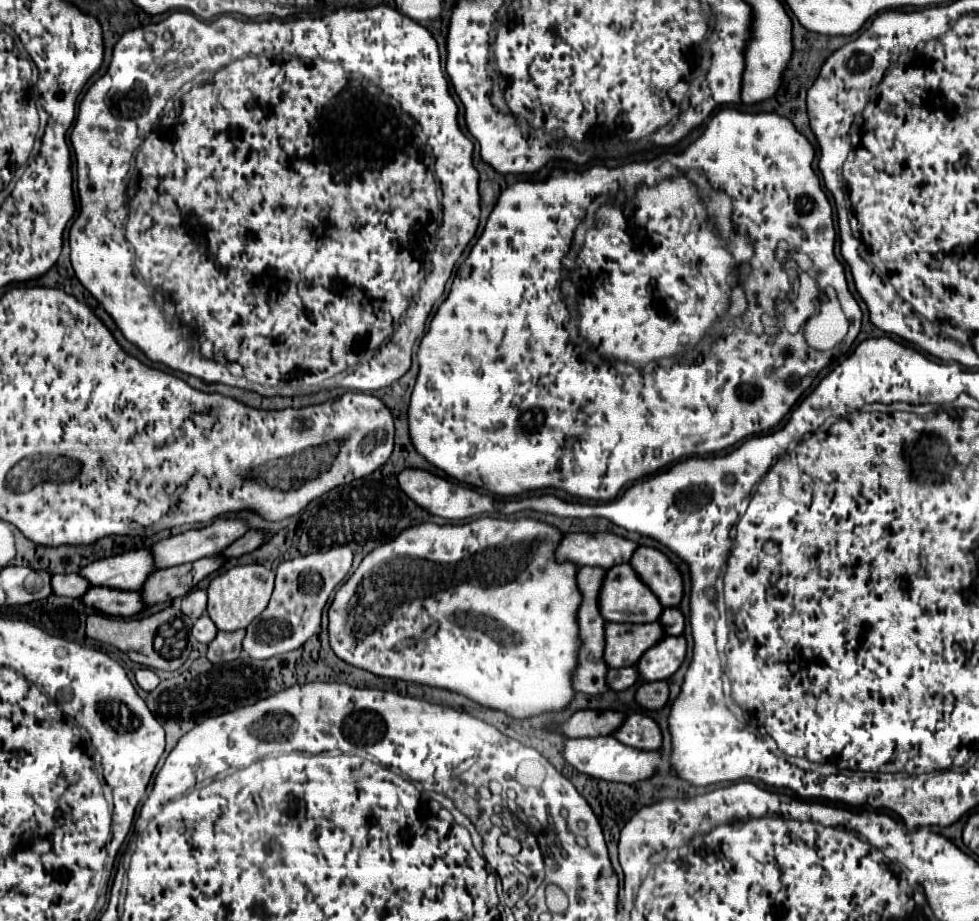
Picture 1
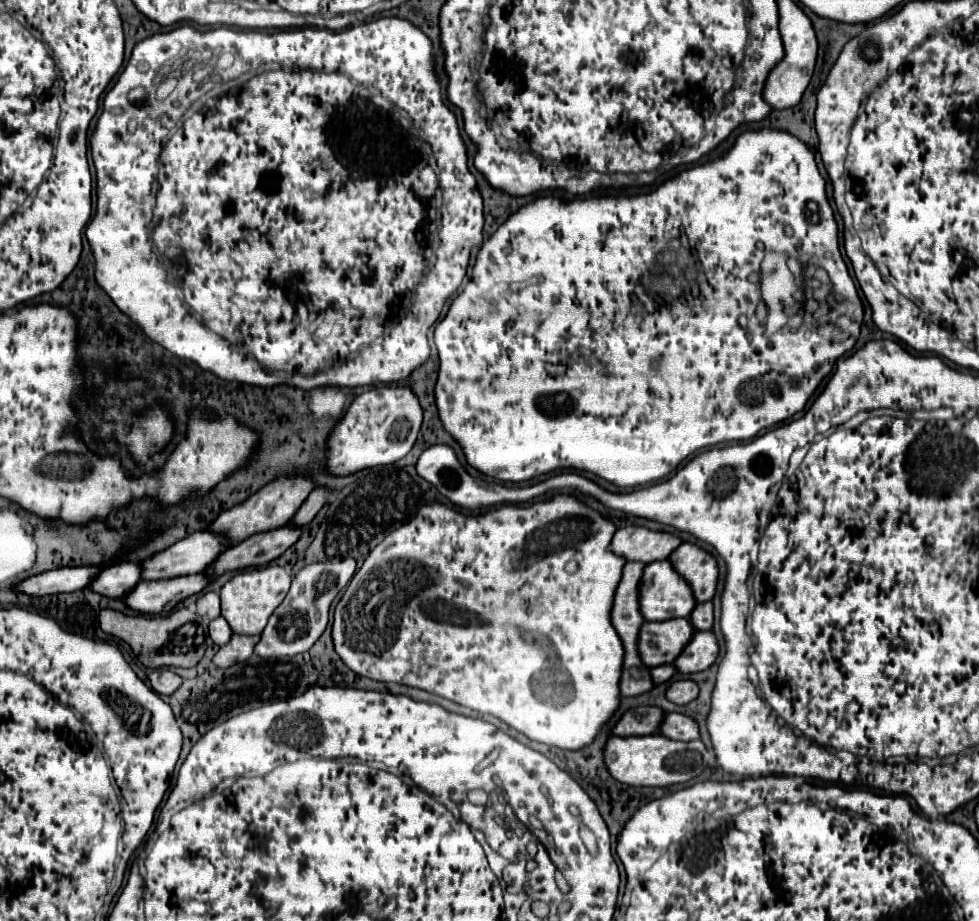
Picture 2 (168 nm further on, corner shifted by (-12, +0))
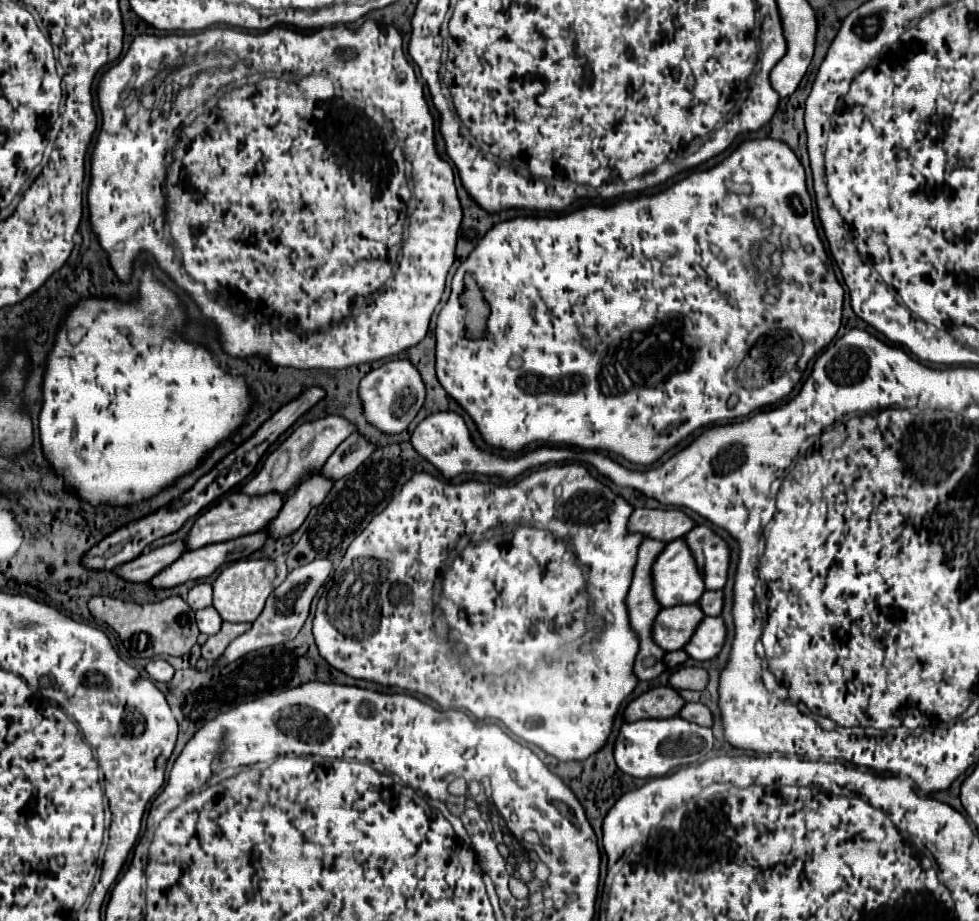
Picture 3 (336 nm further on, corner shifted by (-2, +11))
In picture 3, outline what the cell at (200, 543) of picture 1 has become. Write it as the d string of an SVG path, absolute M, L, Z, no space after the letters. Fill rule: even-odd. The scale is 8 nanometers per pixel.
M324 416L324 418L318 418L318 420L314 420L314 422L306 422L306 424L298 426L298 428L290 434L290 438L286 438L286 440L266 458L262 470L260 470L246 486L242 486L240 492L248 494L248 496L252 496L252 494L260 496L260 494L268 494L268 492L282 492L282 494L286 494L288 490L294 490L294 486L296 486L298 482L302 482L304 474L308 474L312 468L314 468L314 470L320 468L320 466L334 454L334 450L336 450L354 430L356 430L356 426L354 426L350 420L346 420L344 416ZM284 452L288 454L288 460L286 460L286 464L280 464L280 456L282 456Z

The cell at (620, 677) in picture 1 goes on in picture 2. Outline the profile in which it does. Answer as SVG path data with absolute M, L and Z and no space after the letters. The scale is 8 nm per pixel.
M660 665L660 667L652 667L652 681L654 683L664 683L668 679L672 679L676 673L676 669L672 665Z

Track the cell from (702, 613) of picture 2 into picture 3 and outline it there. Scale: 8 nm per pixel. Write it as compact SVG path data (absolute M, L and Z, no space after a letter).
M708 590L708 592L704 592L704 596L700 598L698 604L706 616L720 616L722 606L724 606L724 592L722 590L716 590L716 592Z

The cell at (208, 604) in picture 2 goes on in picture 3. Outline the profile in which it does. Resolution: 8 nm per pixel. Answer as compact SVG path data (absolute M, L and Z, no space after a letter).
M206 582L196 584L190 592L188 592L188 604L192 610L200 610L212 604L212 586Z

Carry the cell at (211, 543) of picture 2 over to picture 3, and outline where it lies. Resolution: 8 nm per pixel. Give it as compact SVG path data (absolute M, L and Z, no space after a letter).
M234 492L198 516L198 520L194 522L194 528L190 530L190 534L186 538L186 544L190 550L196 550L206 544L226 542L226 540L234 540L238 536L258 532L258 530L266 528L266 524L270 524L274 520L274 516L278 516L286 498L288 498L288 494L286 496L246 496L242 492Z

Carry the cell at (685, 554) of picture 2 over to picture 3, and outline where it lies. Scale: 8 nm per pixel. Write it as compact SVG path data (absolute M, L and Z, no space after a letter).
M696 526L690 530L684 540L688 542L696 564L704 572L706 588L708 590L722 590L728 580L728 566L730 566L730 546L718 534L714 534L708 526Z

